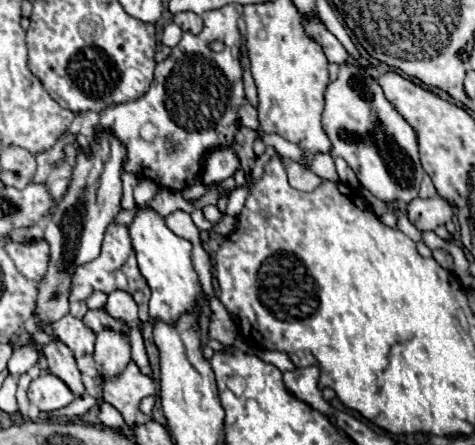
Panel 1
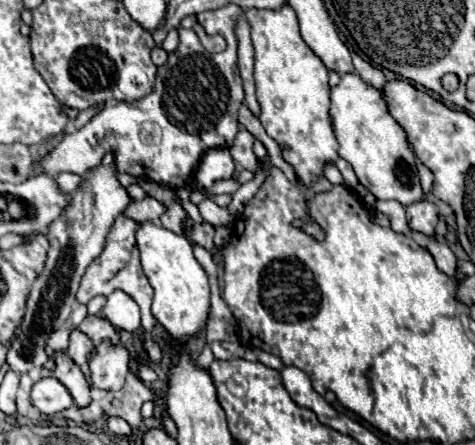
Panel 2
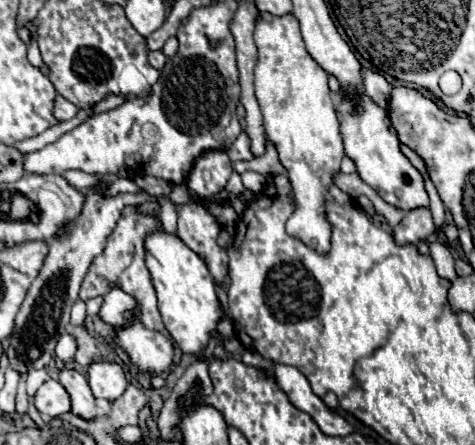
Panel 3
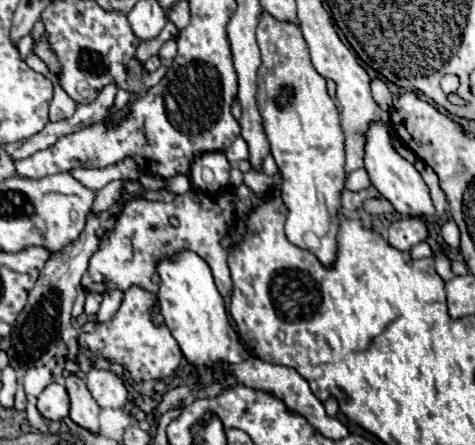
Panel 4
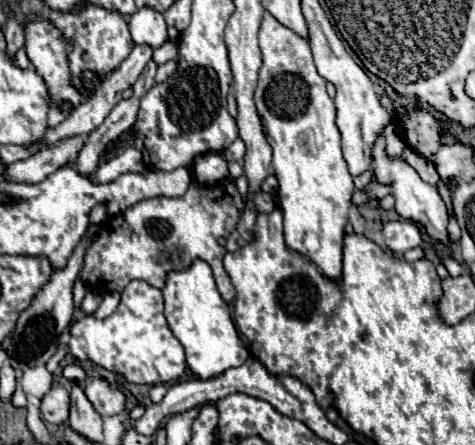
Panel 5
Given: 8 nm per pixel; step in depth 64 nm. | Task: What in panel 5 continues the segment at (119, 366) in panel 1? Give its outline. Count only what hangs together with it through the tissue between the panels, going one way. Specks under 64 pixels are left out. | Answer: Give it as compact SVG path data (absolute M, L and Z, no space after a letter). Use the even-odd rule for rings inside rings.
M88 378L84 384L84 392L86 392L88 400L94 404L94 408L98 410L98 414L102 414L102 416L118 414L124 410L126 396L122 394L122 390L118 386L110 384L104 378Z

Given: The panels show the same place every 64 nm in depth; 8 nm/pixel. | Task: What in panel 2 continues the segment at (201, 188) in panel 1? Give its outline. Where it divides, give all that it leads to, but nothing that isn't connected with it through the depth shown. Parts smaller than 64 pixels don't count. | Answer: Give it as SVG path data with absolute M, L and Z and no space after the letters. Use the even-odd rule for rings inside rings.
M230 178L224 181L217 181L210 189L206 192L209 195L220 195L220 194L233 194L241 184L234 178Z

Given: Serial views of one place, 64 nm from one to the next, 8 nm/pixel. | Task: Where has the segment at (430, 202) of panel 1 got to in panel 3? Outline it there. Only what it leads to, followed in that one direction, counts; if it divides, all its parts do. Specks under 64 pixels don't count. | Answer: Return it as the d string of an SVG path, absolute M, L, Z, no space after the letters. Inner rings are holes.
M414 208L406 212L404 220L392 230L392 234L398 244L414 244L426 240L430 234L434 234L434 230L436 226L430 208Z

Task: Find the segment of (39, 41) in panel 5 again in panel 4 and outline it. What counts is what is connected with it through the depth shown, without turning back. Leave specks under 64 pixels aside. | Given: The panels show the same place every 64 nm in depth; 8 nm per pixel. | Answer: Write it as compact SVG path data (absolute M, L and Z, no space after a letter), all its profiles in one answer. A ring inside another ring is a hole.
M40 38L40 42L34 44L34 50L36 50L36 54L48 64L48 68L50 68L54 74L58 74L60 64L56 64L56 56L52 56L52 50L48 48L48 42L46 42L44 38Z

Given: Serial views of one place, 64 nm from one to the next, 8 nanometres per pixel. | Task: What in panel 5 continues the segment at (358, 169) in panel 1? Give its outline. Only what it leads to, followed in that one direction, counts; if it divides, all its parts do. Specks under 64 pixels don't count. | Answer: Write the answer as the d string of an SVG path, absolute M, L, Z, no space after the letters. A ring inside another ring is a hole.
M382 132L376 136L374 148L372 148L372 172L374 172L374 178L376 178L378 184L390 186L390 194L396 200L394 208L396 208L396 212L404 220L412 220L412 222L424 226L424 230L432 238L436 238L442 244L450 246L448 244L448 232L446 232L446 226L448 226L448 210L446 210L446 206L444 206L438 190L432 188L430 184L426 184L418 176L418 172L410 164L406 164L402 158L394 158L394 156L388 156L386 154L386 140L384 140L384 134Z

